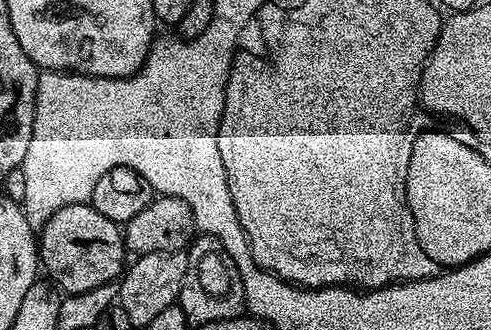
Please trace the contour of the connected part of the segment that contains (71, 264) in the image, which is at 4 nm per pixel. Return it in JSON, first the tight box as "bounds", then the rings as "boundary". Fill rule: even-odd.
{"bounds":[38,203,128,294],"boundary":[[[83,203],[60,207],[60,211],[42,226],[38,256],[41,268],[54,276],[50,276],[53,284],[63,294],[68,294],[92,291],[92,287],[100,287],[109,281],[117,282],[127,264],[128,250],[119,222],[108,219],[108,215],[100,215],[93,205]]]}

